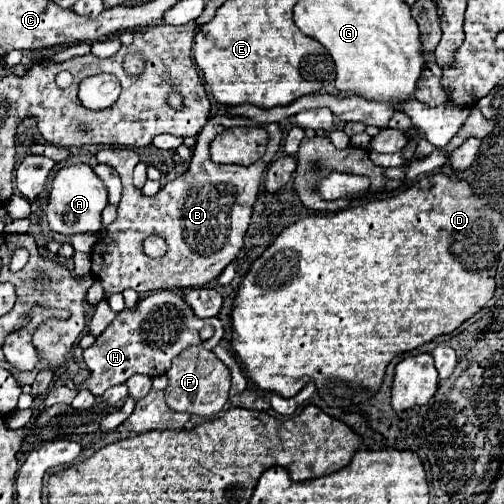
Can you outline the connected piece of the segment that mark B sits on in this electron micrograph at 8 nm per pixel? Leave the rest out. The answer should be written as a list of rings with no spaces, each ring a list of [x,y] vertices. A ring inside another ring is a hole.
[[[211,117],[197,135],[189,169],[181,177],[169,181],[155,197],[147,197],[133,187],[133,169],[137,165],[137,153],[133,149],[103,149],[97,153],[97,161],[111,165],[123,181],[123,197],[117,207],[117,219],[107,225],[105,239],[97,239],[91,251],[91,273],[103,283],[105,295],[121,293],[127,287],[137,293],[205,287],[237,257],[251,221],[263,171],[279,151],[283,137],[281,127],[271,123],[271,141],[267,145],[267,153],[259,161],[249,167],[213,163],[209,159],[209,143],[225,129],[237,125],[259,127],[259,123],[245,117]],[[149,235],[159,235],[167,241],[167,253],[163,257],[151,259],[145,255],[143,241]]]

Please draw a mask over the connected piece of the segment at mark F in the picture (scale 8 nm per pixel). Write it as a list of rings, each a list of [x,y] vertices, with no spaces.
[[[203,345],[181,351],[173,359],[167,371],[167,377],[169,377],[169,385],[165,389],[165,401],[173,411],[185,411],[191,415],[211,417],[211,415],[217,415],[227,403],[227,393],[231,387],[231,373],[223,365],[223,361],[217,359],[217,355],[205,349]]]

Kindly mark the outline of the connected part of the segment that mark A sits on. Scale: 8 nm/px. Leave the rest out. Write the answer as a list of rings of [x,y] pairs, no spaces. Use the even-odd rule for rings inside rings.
[[[69,165],[63,167],[55,179],[53,189],[47,203],[47,223],[51,231],[61,233],[65,237],[77,235],[77,233],[91,233],[97,235],[103,231],[101,225],[101,211],[107,205],[107,191],[103,187],[103,181],[93,173],[89,165]]]

